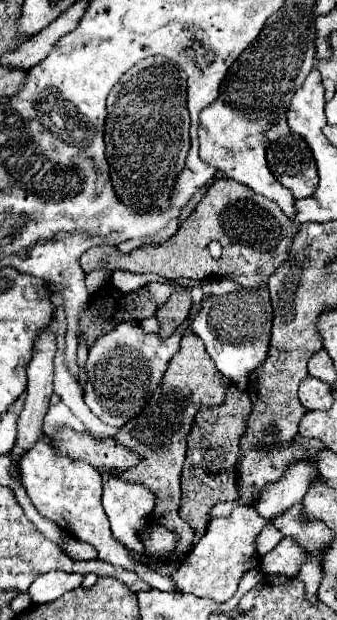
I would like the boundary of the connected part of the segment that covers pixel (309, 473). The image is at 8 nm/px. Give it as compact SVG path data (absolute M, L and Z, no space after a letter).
M294 459L294 463L290 463L286 473L278 481L262 489L258 501L254 503L254 509L264 519L276 519L304 499L314 475L318 475L318 469L314 469L312 459Z

